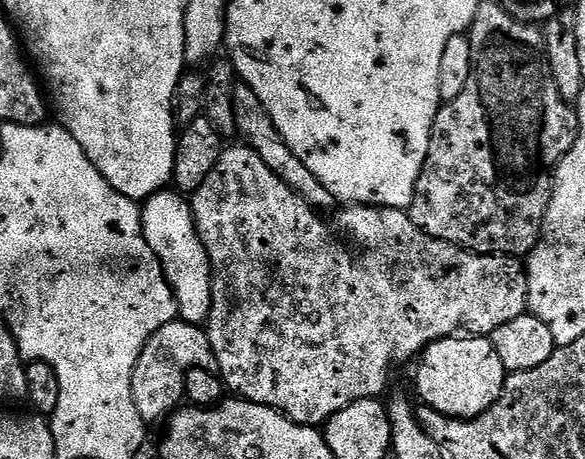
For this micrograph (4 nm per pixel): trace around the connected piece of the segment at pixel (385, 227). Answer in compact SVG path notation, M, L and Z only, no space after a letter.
M238 146L238 148L226 147L222 151L219 162L215 166L215 170L211 170L211 174L207 174L207 182L203 182L203 186L199 186L199 190L192 193L191 203L193 205L193 220L197 224L197 233L203 242L203 246L207 250L207 258L209 265L213 271L213 301L211 302L211 314L209 315L209 322L207 331L209 333L209 341L211 342L211 350L215 350L215 358L217 359L217 367L219 375L228 391L234 397L250 400L256 404L262 404L268 408L274 408L276 412L283 412L286 416L290 416L297 424L307 424L310 426L324 425L326 420L330 420L332 416L339 410L343 410L347 406L351 406L360 400L372 400L380 397L381 391L389 384L389 371L393 368L393 360L397 364L401 364L404 360L420 357L421 353L429 347L430 344L436 340L448 340L460 328L466 328L466 333L472 334L477 338L488 337L495 330L499 330L499 326L504 326L507 322L511 322L511 318L519 318L526 315L529 307L529 274L526 265L522 263L516 256L482 256L479 252L466 252L464 248L457 247L456 244L449 244L446 240L440 240L434 236L428 236L423 230L419 230L419 226L415 226L415 222L410 218L408 211L399 208L375 208L368 204L354 204L344 209L345 213L341 216L341 228L362 248L362 252L358 254L357 260L353 260L353 256L340 244L339 241L333 237L333 232L320 220L318 209L313 208L306 200L299 194L295 194L295 190L291 190L291 186L287 186L287 182L280 180L267 166L267 162L263 162L263 158L259 158L259 154L255 154L255 150Z

